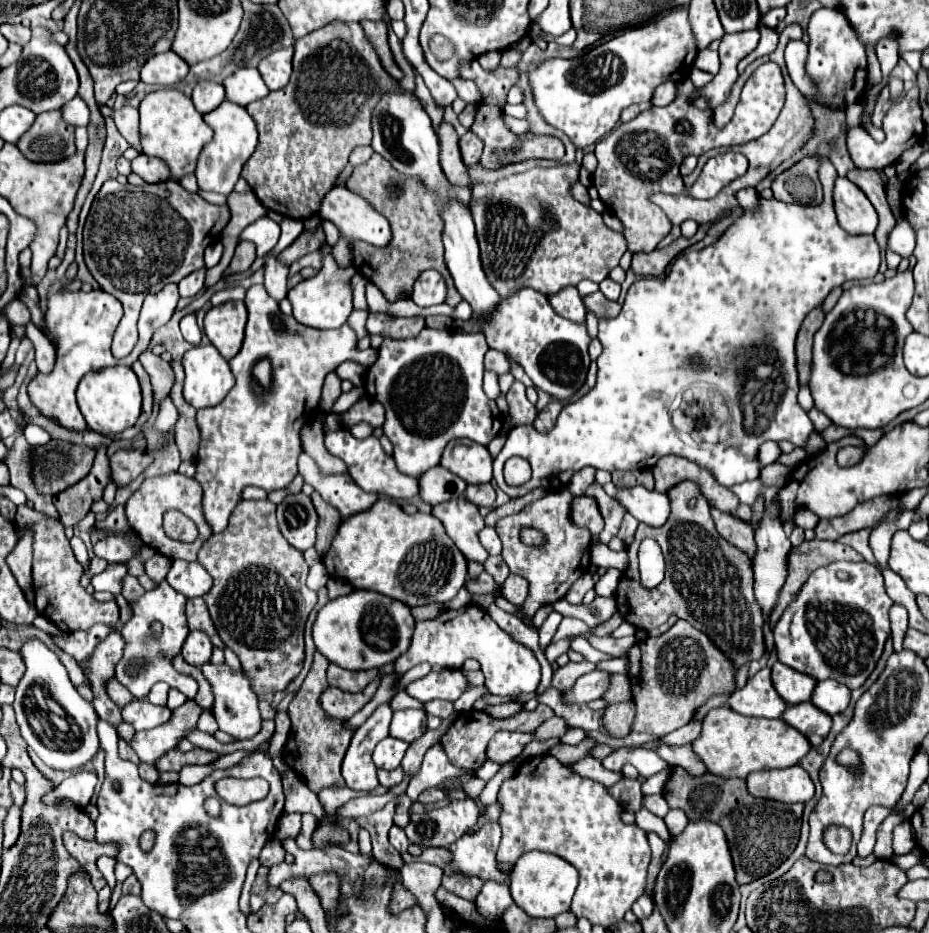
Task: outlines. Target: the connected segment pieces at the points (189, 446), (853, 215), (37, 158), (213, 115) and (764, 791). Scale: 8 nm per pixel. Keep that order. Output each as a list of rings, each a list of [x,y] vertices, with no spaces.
[[[172,360],[170,365],[175,374],[175,382],[171,389],[170,395],[173,403],[179,413],[181,413],[181,419],[177,421],[175,425],[175,441],[177,441],[177,447],[181,451],[181,459],[187,461],[187,459],[195,459],[197,455],[197,449],[199,449],[199,427],[197,427],[197,419],[195,419],[195,409],[187,403],[183,397],[183,383],[184,383],[184,369],[180,361]]]
[[[839,177],[833,189],[835,211],[839,225],[851,233],[875,233],[877,229],[877,211],[865,197],[865,193],[847,177]]]
[[[59,111],[37,115],[31,129],[17,141],[19,151],[35,163],[57,163],[75,155],[75,127],[63,123]]]
[[[223,101],[215,111],[207,113],[205,123],[215,131],[215,137],[201,151],[201,157],[199,157],[199,163],[197,163],[197,169],[195,169],[199,189],[229,195],[233,191],[239,175],[241,175],[241,169],[243,169],[245,161],[253,155],[253,151],[257,147],[259,133],[257,133],[255,121],[247,113],[247,109],[241,107],[241,105],[235,105],[231,101]]]
[[[801,765],[751,773],[747,777],[747,787],[755,797],[781,803],[807,803],[815,795],[815,785]]]

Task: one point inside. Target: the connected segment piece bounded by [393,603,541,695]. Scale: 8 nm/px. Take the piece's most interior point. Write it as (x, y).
(454, 635)

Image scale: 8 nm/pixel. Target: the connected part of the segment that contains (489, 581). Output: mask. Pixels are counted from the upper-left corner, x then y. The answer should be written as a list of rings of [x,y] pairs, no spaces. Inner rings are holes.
[[[483,571],[477,581],[469,579],[467,587],[469,587],[471,593],[491,593],[491,591],[497,589],[497,583],[493,583],[493,577],[487,571]]]

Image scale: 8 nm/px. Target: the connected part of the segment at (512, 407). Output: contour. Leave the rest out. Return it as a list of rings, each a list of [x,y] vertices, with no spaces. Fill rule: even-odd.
[[[515,381],[513,387],[509,389],[507,403],[509,403],[509,419],[513,427],[533,423],[533,419],[537,417],[537,407],[527,401],[525,385],[521,381]]]

